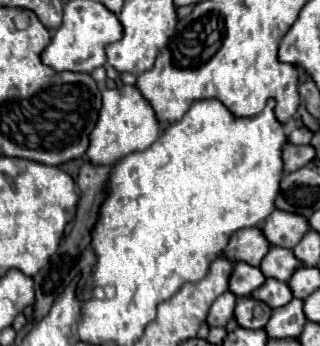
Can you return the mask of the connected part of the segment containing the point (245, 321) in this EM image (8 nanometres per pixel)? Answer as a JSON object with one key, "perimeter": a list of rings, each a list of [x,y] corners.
{"perimeter":[[[240,297],[236,301],[234,317],[238,327],[244,329],[262,329],[270,319],[270,307],[252,297]]]}

